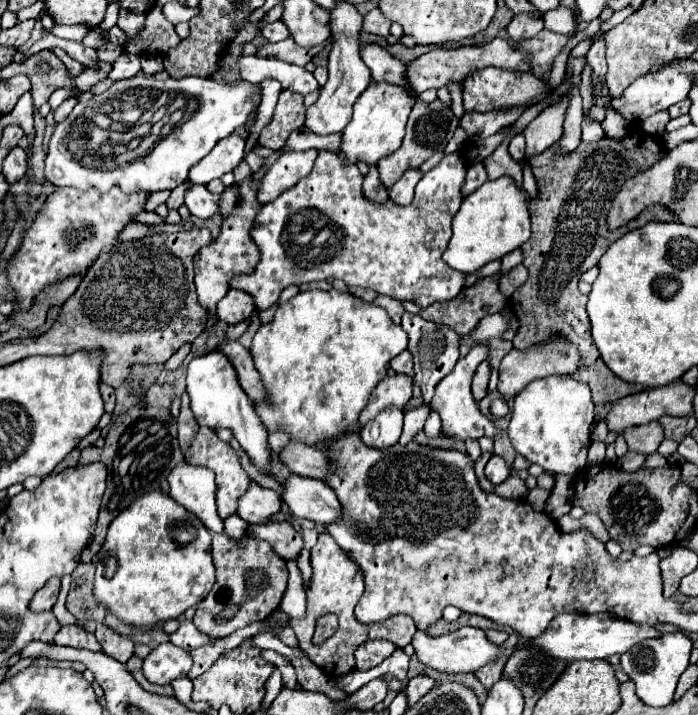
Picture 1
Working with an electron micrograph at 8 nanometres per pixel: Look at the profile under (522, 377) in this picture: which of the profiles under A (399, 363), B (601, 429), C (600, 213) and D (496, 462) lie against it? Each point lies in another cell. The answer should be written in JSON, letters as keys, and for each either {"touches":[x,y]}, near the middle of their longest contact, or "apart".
{"A":"apart","B":"apart","C":{"touches":[554,339]},"D":"apart"}

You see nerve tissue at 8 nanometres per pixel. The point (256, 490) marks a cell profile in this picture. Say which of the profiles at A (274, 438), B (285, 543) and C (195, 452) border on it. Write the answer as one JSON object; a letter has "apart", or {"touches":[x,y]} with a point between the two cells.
{"A":"apart","B":{"touches":[258,523]},"C":{"touches":[241,496]}}

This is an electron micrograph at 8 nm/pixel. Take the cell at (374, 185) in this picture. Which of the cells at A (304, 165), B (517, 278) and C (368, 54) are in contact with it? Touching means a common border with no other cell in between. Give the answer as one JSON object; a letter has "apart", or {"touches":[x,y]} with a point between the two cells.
{"A":"apart","B":"apart","C":"apart"}

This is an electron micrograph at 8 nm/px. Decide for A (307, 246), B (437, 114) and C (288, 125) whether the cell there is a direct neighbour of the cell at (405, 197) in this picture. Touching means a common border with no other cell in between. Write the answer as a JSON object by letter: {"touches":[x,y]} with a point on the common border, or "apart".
{"A":{"touches":[413,195]},"B":{"touches":[403,174]},"C":"apart"}

